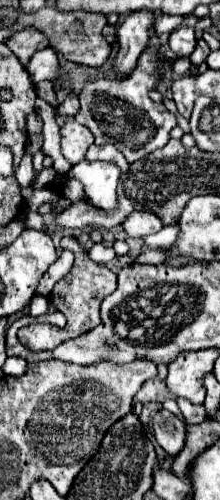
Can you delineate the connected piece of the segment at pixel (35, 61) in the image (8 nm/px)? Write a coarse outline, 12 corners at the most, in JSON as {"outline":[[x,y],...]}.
{"outline":[[52,47],[36,51],[26,69],[34,83],[58,79],[60,65]]}

